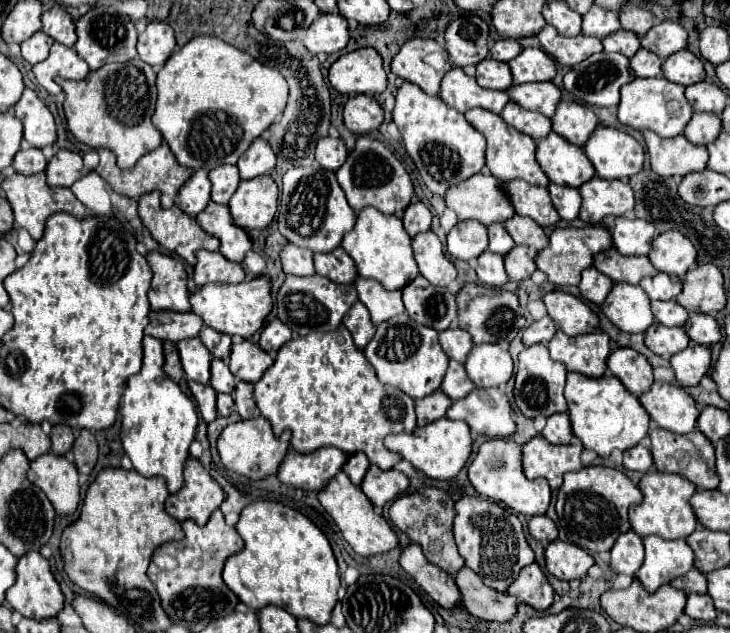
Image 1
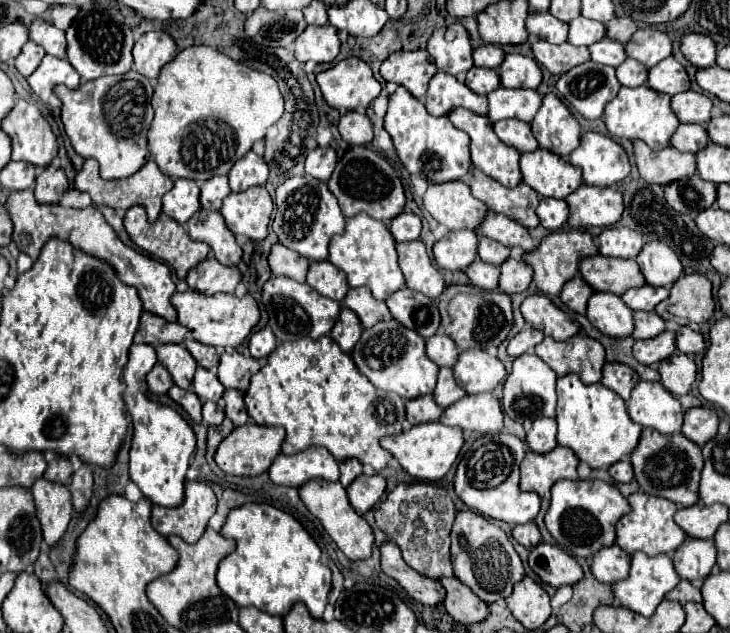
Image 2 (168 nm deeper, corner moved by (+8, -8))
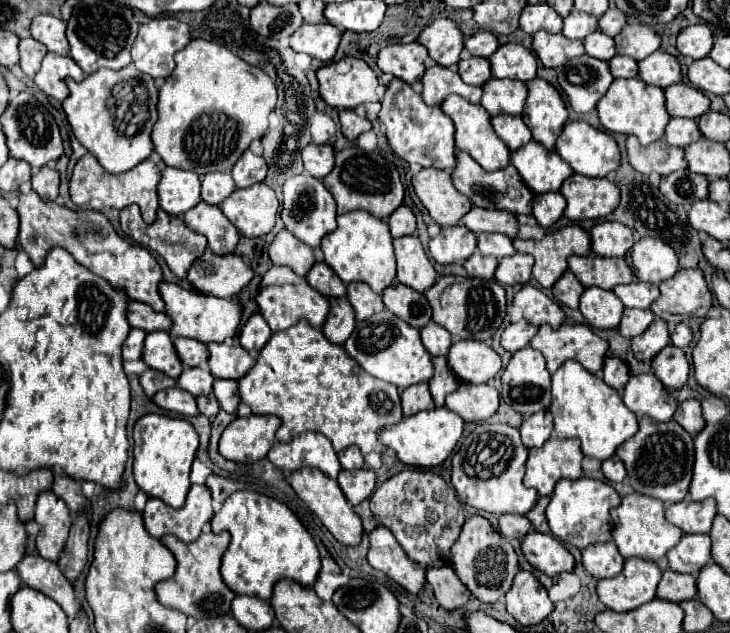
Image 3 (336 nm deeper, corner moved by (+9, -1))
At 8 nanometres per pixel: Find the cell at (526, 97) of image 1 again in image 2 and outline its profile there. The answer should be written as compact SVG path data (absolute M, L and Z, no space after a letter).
M503 86L487 94L487 98L489 98L487 116L493 122L505 120L505 118L531 122L541 104L541 96L535 90L507 90Z

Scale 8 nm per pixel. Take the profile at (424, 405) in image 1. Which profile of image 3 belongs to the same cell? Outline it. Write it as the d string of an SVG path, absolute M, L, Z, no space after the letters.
M418 383L418 385L414 385L414 387L406 387L400 397L402 397L404 417L416 415L418 411L434 409L434 401L432 401L428 383Z

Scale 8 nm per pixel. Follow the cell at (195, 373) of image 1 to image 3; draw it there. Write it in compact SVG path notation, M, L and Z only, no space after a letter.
M154 331L146 337L142 359L148 363L148 367L166 373L172 379L176 379L184 367L178 353L174 351L170 333L166 331Z

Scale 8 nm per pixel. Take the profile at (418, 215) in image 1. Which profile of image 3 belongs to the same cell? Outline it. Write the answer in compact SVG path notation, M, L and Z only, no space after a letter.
M400 205L388 219L390 233L392 237L404 237L404 235L414 235L416 233L416 217L410 207Z

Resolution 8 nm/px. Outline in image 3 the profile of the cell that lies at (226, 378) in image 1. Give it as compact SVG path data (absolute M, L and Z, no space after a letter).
M186 367L182 371L182 375L178 377L178 385L186 391L190 391L194 397L200 397L200 395L210 395L212 393L212 383L214 383L214 377L208 369L202 369L202 367Z

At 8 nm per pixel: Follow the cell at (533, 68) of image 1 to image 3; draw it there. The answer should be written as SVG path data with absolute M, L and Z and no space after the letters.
M518 43L500 45L498 51L490 57L492 77L498 79L518 79L530 81L536 77L536 57L532 51Z

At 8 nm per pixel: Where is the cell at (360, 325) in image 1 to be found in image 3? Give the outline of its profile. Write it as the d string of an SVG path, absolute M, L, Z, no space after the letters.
M346 297L330 299L330 315L322 327L324 335L328 341L336 345L344 345L350 333L354 331L356 319L354 319L354 309Z

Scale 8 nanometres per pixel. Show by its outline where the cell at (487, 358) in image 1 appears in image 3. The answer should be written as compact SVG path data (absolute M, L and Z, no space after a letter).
M456 341L448 353L448 365L466 383L488 383L500 371L500 355L482 341Z

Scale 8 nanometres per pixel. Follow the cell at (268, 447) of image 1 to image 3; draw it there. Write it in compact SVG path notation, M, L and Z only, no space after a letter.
M276 415L236 417L220 437L220 455L224 459L264 459L276 443L274 433L282 425Z

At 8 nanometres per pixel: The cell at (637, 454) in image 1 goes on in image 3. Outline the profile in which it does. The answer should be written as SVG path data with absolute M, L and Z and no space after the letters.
M616 455L602 463L602 473L606 475L606 479L610 479L614 483L620 483L626 479L626 467L624 467L622 459L618 459Z

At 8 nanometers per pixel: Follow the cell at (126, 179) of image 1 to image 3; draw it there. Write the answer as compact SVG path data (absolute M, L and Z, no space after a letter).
M86 153L74 167L72 177L70 177L70 197L76 205L84 205L90 199L100 199L106 207L114 209L124 209L130 203L140 205L142 219L146 223L154 223L156 211L158 211L158 183L160 183L160 169L156 167L154 161L146 159L134 169L120 173L120 175L110 175L100 167L96 157L92 153Z

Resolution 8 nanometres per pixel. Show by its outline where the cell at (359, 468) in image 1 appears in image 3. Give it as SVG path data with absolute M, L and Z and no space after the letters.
M356 445L342 449L342 451L338 453L338 459L340 459L342 467L344 467L344 469L350 469L350 471L364 467L364 457L362 457L362 453L360 453L360 449L358 449Z

